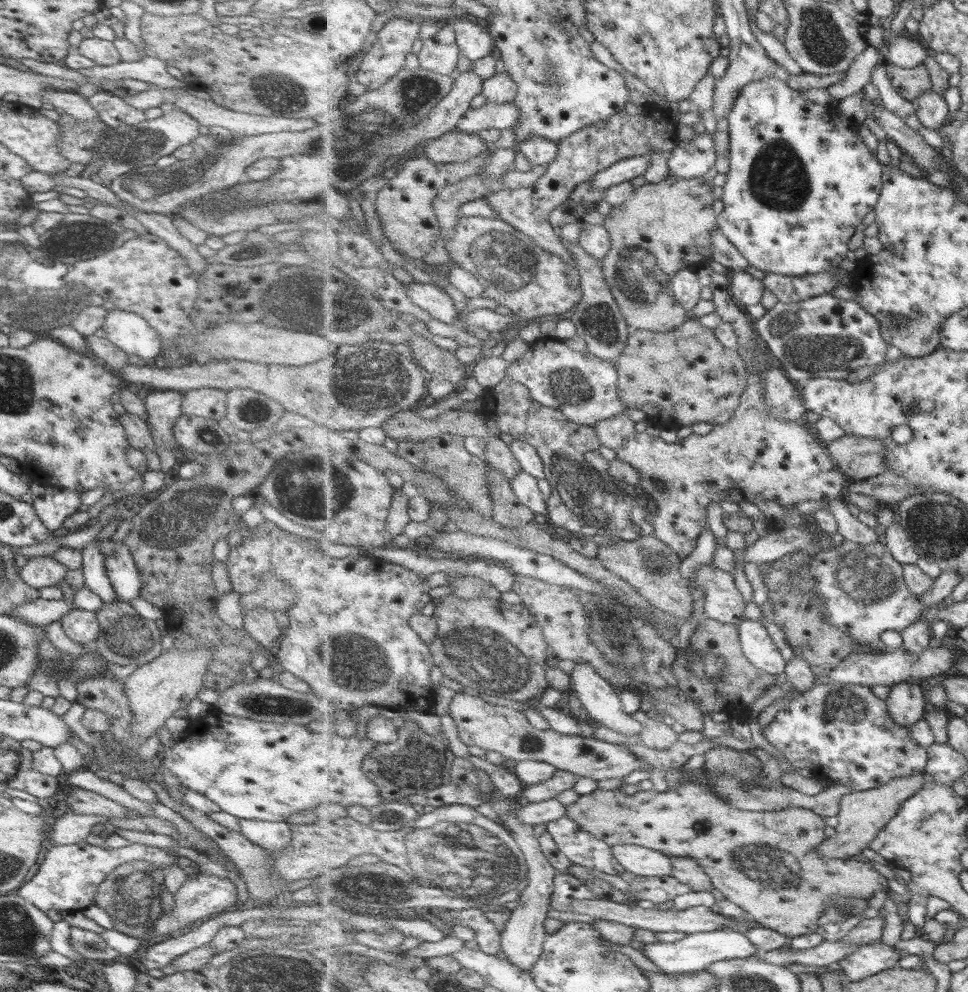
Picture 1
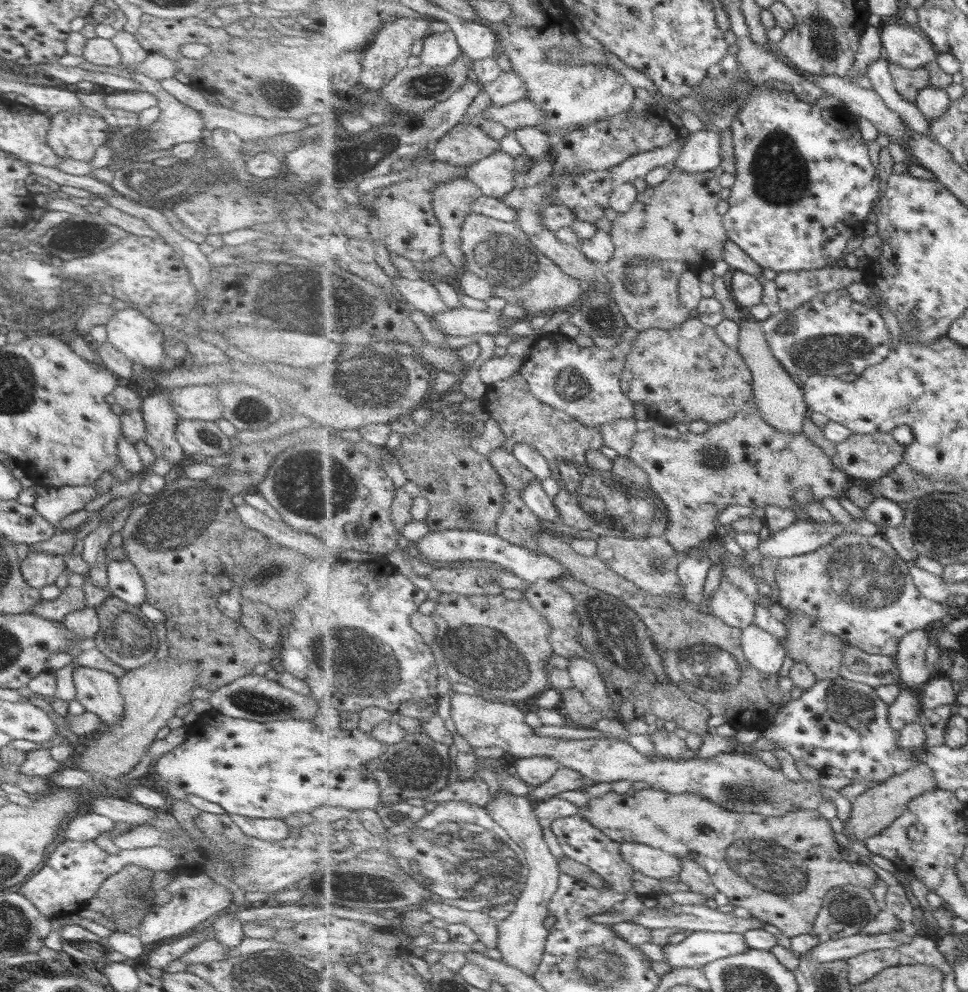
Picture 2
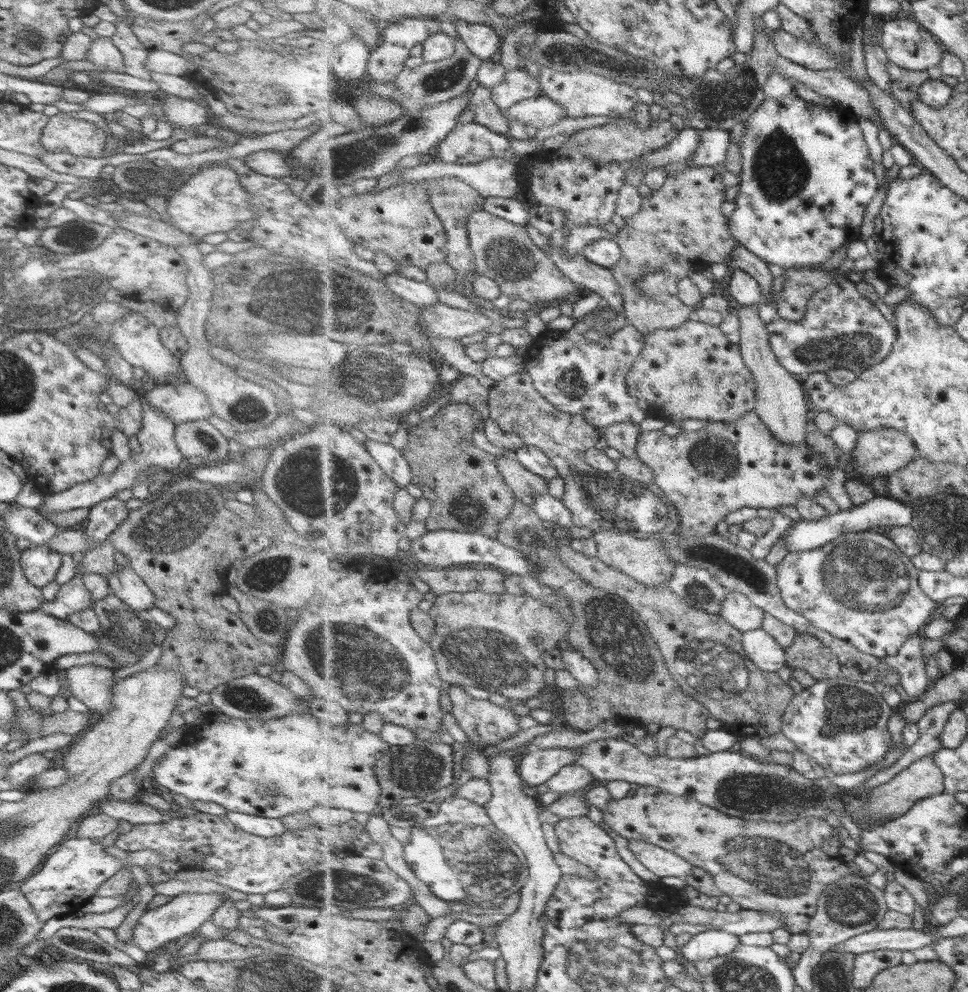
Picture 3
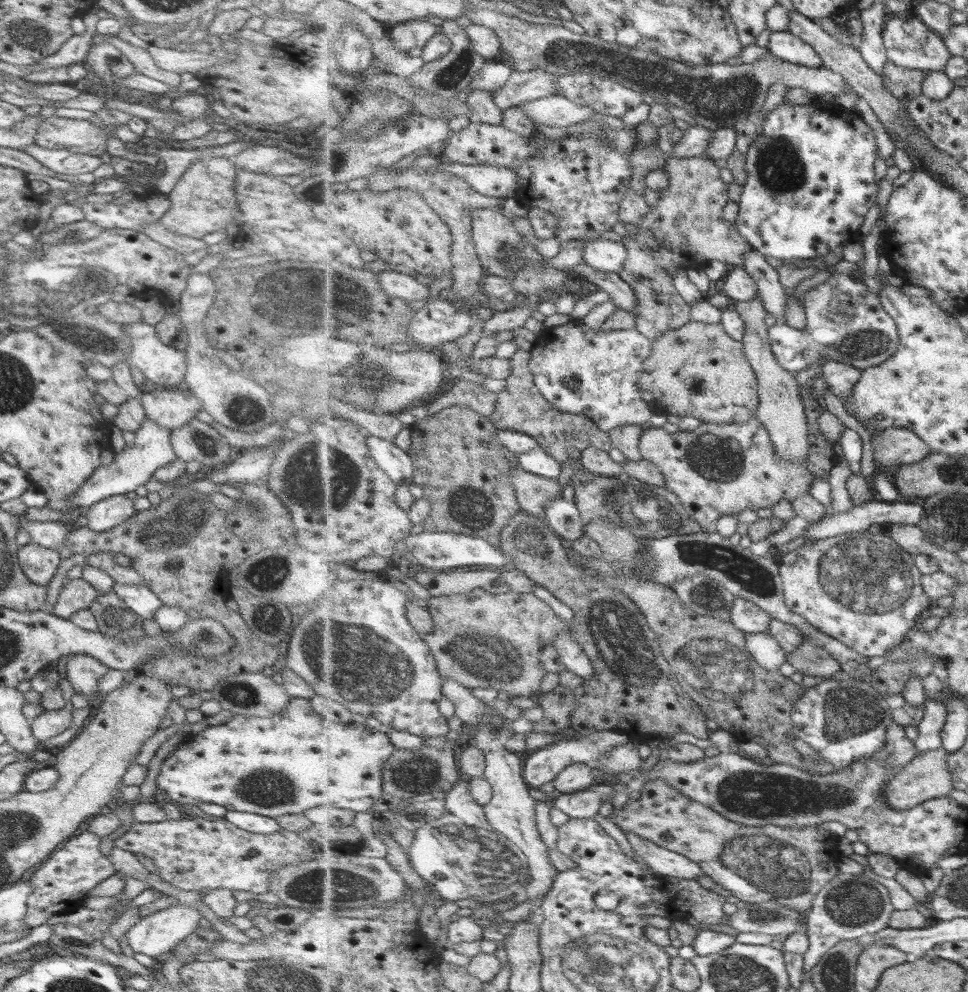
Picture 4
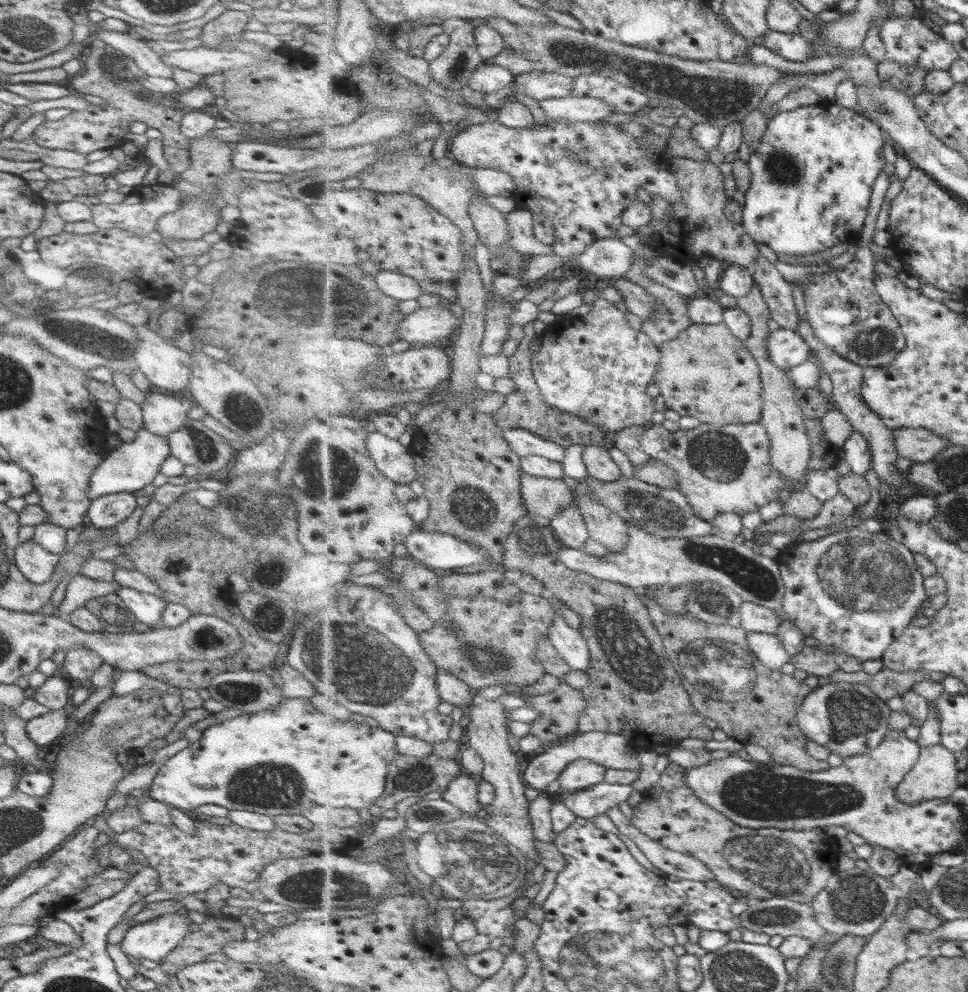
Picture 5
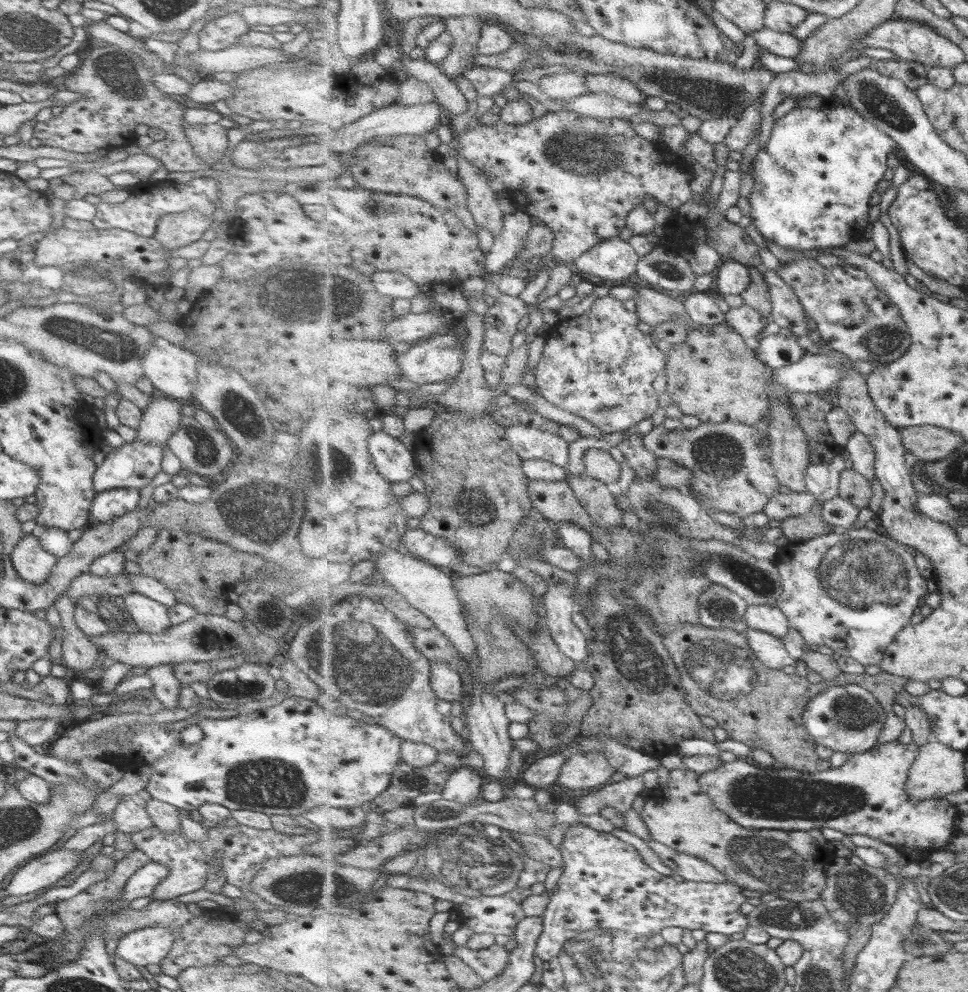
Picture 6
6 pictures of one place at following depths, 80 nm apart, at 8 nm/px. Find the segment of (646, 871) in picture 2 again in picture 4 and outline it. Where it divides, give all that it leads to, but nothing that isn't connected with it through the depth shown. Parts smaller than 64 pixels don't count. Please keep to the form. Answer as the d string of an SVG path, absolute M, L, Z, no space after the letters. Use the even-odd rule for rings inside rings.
M625 832L634 852L655 870L660 877L673 876L677 879L693 880L704 875L700 864L688 856L663 848L652 840L647 840L635 833Z

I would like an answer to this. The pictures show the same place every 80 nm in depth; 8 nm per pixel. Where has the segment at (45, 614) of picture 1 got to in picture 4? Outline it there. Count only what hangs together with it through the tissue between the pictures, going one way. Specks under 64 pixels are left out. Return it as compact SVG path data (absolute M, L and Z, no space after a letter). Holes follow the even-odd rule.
M82 578L71 579L58 592L56 603L49 613L61 619L69 619L74 612L87 609L99 595L100 592Z

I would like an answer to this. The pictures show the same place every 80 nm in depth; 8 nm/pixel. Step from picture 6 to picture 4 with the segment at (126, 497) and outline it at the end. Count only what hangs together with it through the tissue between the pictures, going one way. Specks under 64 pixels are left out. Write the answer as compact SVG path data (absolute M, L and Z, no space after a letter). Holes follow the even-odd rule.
M125 495L109 496L87 507L83 515L87 519L85 528L91 532L105 532L122 524L133 512L131 500Z

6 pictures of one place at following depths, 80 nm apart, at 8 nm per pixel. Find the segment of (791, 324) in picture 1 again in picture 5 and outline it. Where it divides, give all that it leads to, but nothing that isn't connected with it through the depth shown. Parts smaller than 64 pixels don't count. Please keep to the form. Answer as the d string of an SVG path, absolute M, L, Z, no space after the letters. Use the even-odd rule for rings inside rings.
M861 246L856 257L844 269L831 269L828 272L809 276L807 286L804 286L805 307L807 319L814 328L816 335L837 354L844 356L855 364L867 367L883 367L891 364L907 346L908 340L902 331L900 322L876 290L874 284L875 258L867 246ZM781 327L778 330L773 330L768 338L770 359L775 362L779 368L789 370L803 364L809 357L813 357L809 355L808 350L812 350L810 344L795 330Z

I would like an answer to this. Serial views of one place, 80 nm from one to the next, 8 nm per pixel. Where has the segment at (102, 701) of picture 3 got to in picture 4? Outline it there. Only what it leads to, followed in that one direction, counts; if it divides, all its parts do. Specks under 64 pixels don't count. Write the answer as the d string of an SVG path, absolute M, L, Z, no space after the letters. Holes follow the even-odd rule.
M72 654L66 660L66 679L75 693L96 704L103 694L97 691L97 680L108 670L97 659L86 654Z

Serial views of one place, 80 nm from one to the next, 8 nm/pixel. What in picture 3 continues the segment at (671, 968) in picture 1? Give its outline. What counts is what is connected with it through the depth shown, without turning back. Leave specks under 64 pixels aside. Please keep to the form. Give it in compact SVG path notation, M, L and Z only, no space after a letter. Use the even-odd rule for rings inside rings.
M708 929L693 935L684 946L679 947L681 954L677 954L692 965L703 960L711 960L719 956L726 956L733 952L741 939L735 934L724 930Z

